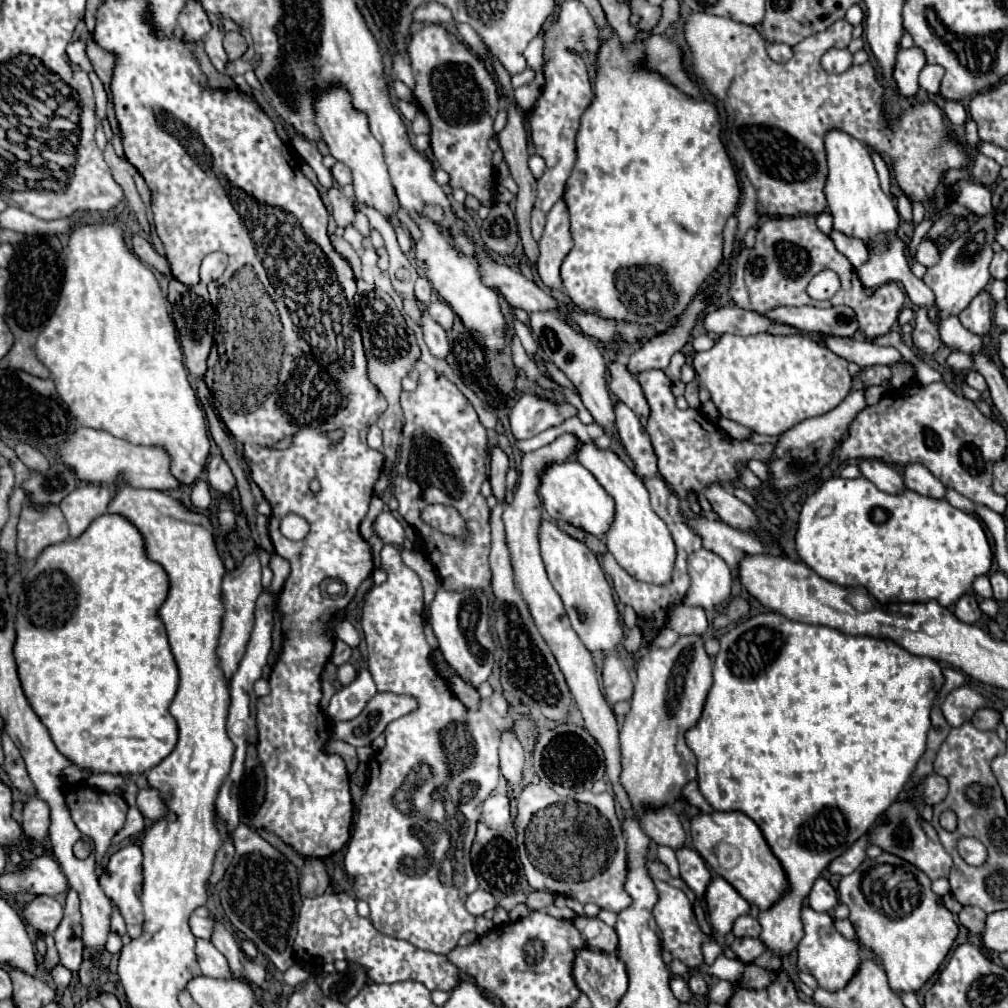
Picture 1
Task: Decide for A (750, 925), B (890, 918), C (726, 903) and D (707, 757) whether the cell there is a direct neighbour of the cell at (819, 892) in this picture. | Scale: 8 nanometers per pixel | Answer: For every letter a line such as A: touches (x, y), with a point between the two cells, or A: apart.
A: apart
B: touches (838, 895)
C: apart
D: touches (810, 889)

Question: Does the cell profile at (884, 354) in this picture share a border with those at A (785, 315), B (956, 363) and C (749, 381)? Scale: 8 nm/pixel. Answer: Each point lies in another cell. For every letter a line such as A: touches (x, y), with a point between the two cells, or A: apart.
A: touches (837, 335)
B: apart
C: touches (832, 351)

